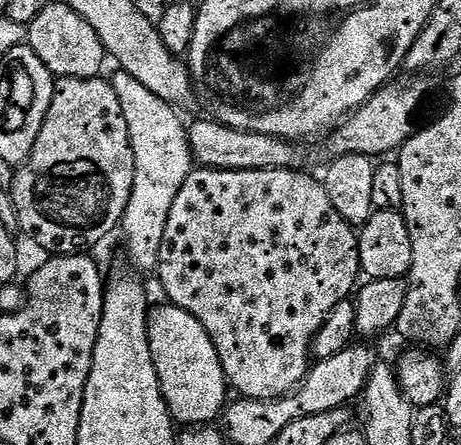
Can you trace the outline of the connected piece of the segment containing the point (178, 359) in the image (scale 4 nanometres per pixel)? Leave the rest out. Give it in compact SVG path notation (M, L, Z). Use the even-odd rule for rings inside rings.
M173 305L165 306L155 306L150 312L148 345L152 349L152 361L156 365L160 389L170 410L170 416L178 425L213 424L221 416L228 403L226 374L220 357L216 353L216 345L212 345L212 337L208 337L204 325L200 321L196 321L196 317L192 317L192 313Z

